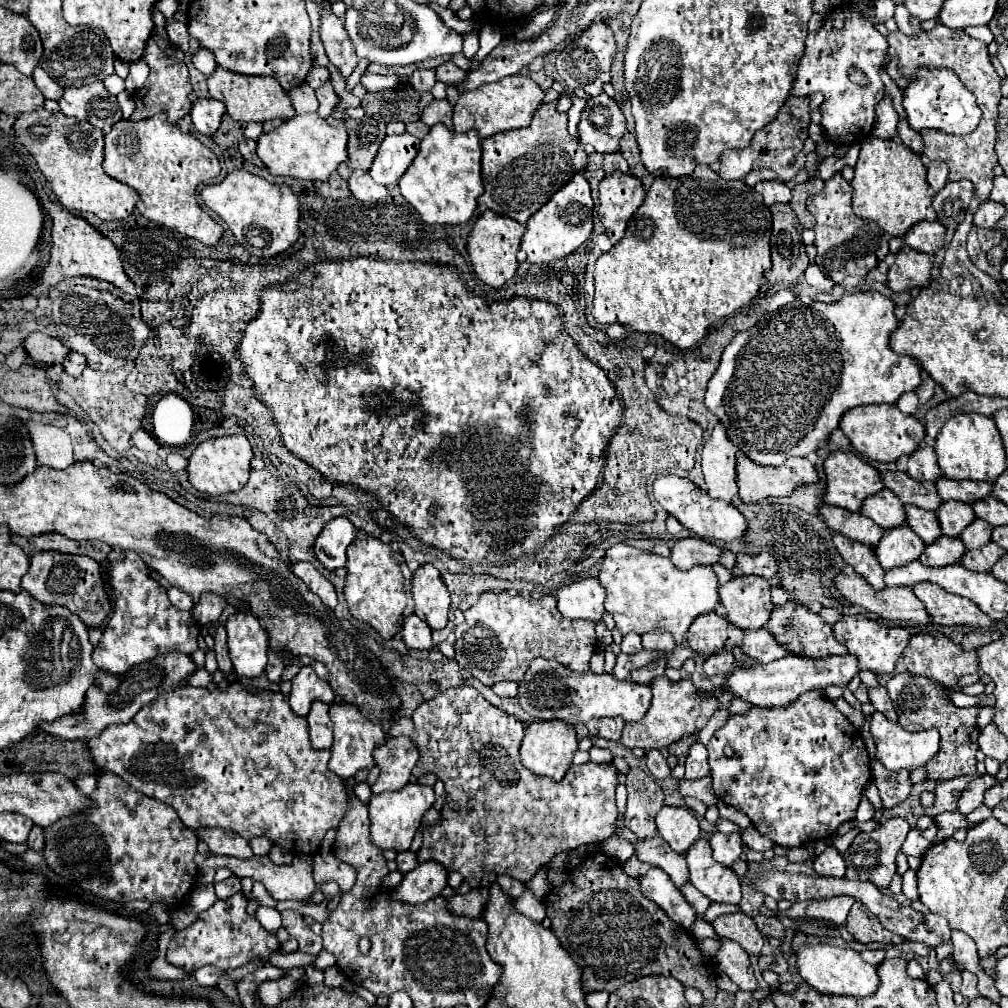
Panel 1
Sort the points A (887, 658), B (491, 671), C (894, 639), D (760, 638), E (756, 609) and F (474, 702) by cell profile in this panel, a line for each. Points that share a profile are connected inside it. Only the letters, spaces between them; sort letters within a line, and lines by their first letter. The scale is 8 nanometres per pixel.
A C
B
D
E
F

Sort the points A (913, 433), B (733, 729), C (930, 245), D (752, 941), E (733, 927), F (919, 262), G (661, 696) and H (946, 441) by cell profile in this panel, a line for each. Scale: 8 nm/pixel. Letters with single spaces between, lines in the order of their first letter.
A
B
C
D E
F
G
H

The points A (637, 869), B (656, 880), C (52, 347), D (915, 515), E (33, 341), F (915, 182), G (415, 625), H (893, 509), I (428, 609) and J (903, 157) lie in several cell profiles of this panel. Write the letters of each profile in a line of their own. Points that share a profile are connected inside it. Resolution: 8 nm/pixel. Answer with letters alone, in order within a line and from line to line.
A
B
C E
D
F J
G
H
I

